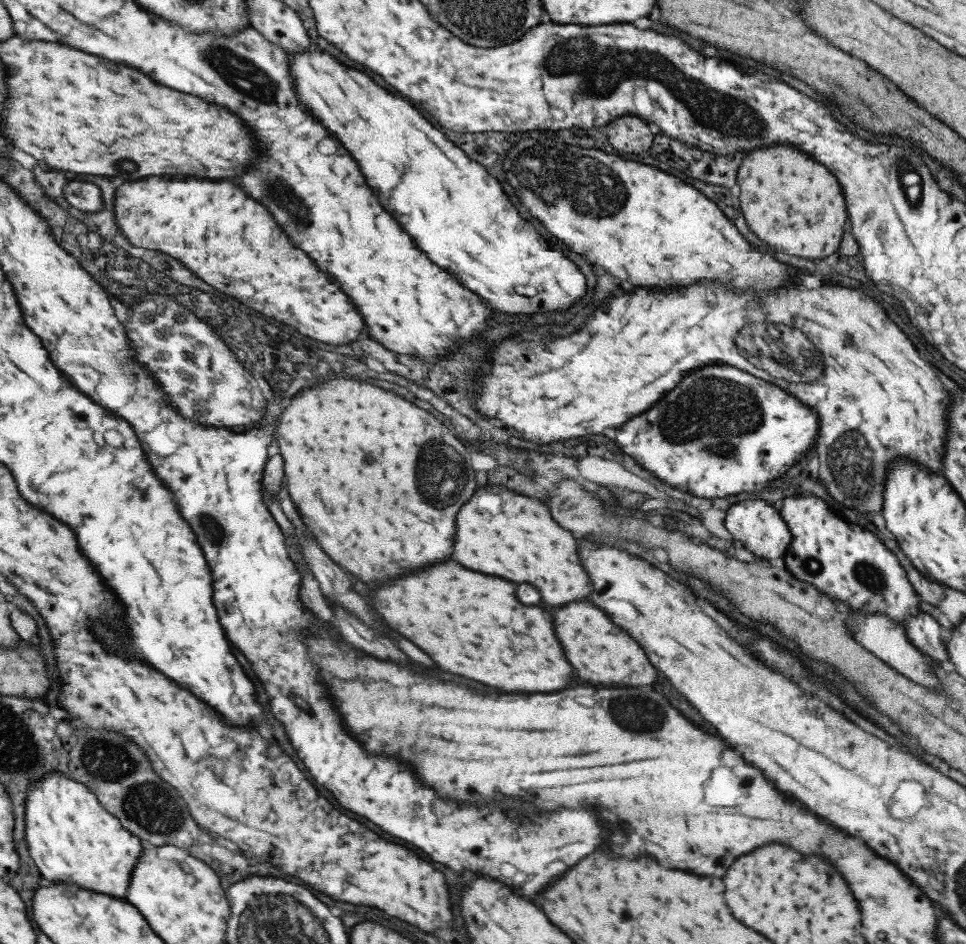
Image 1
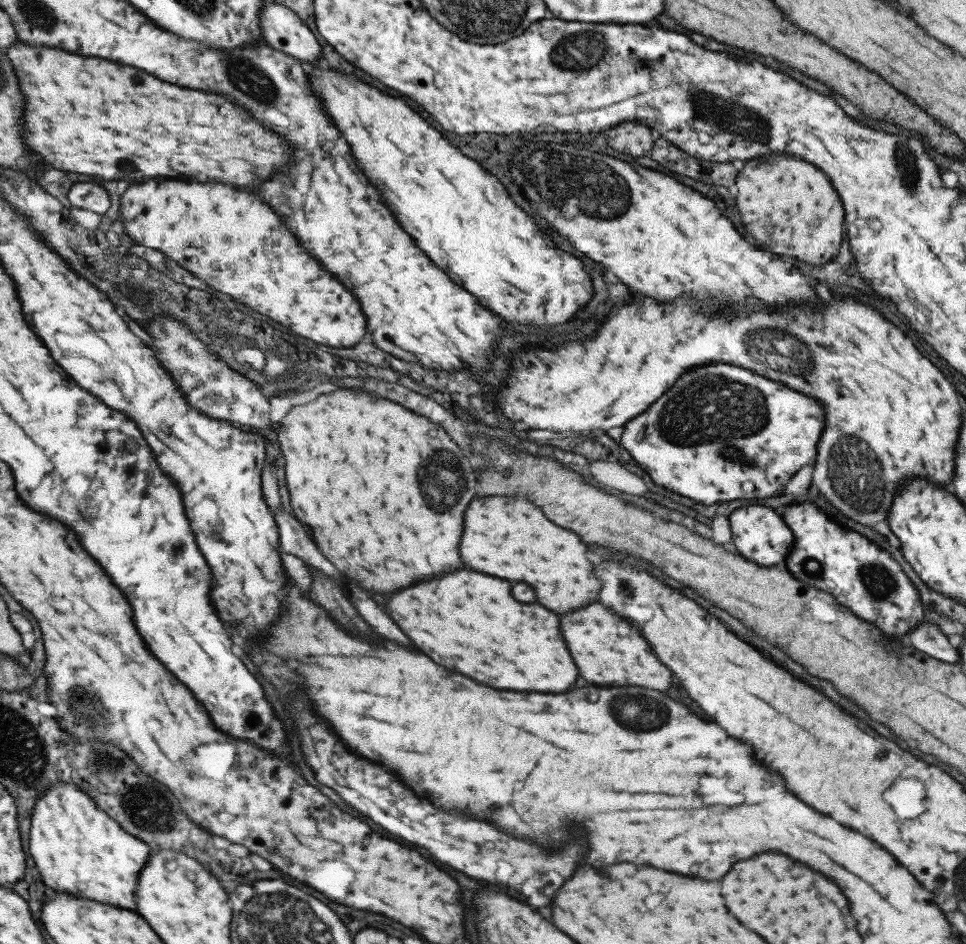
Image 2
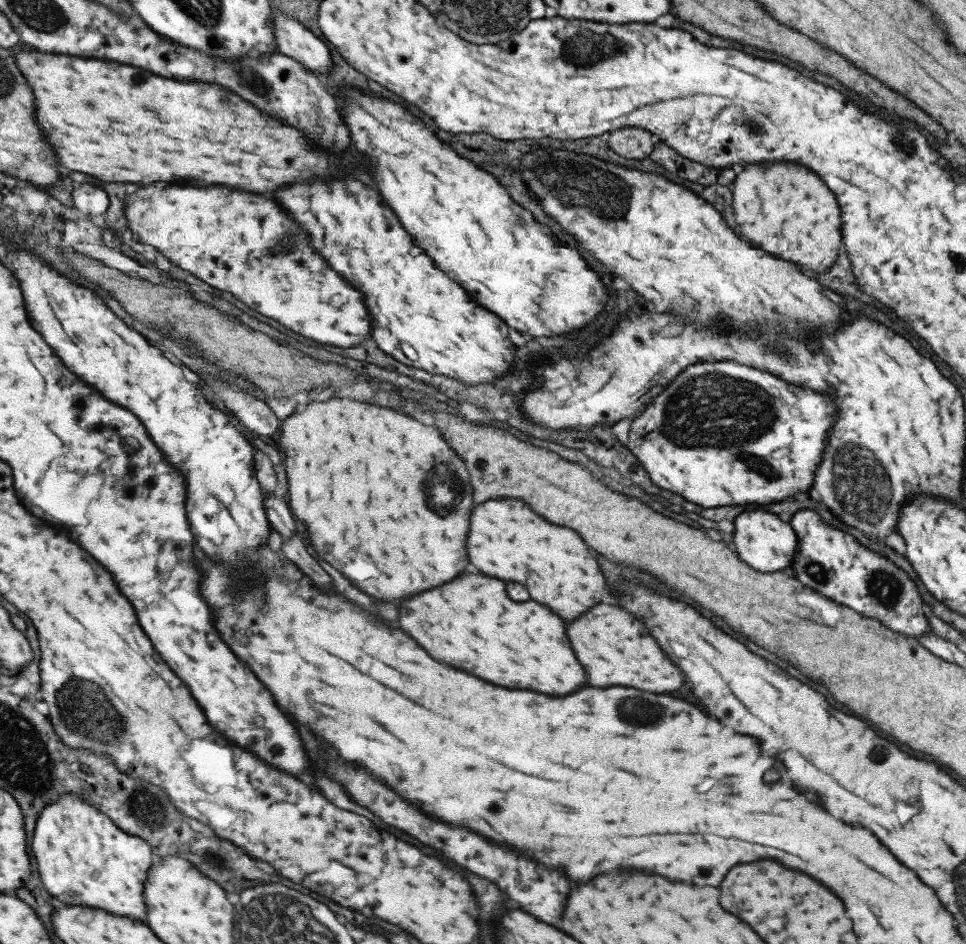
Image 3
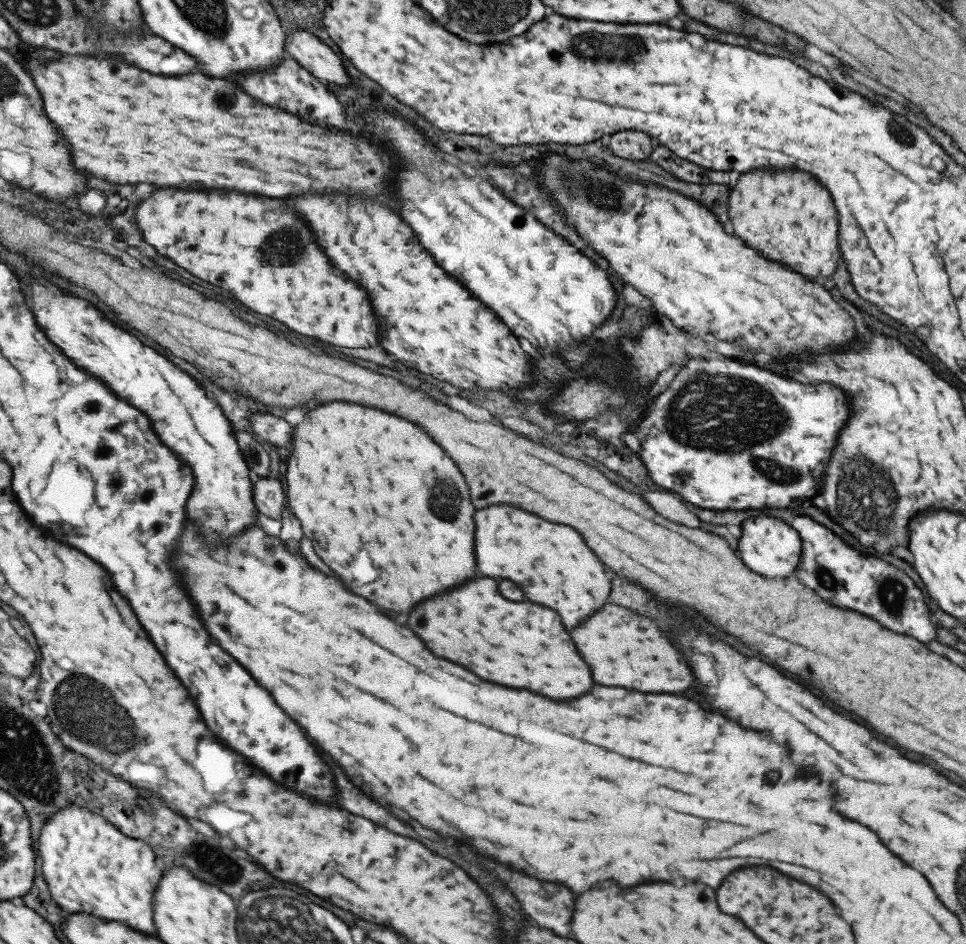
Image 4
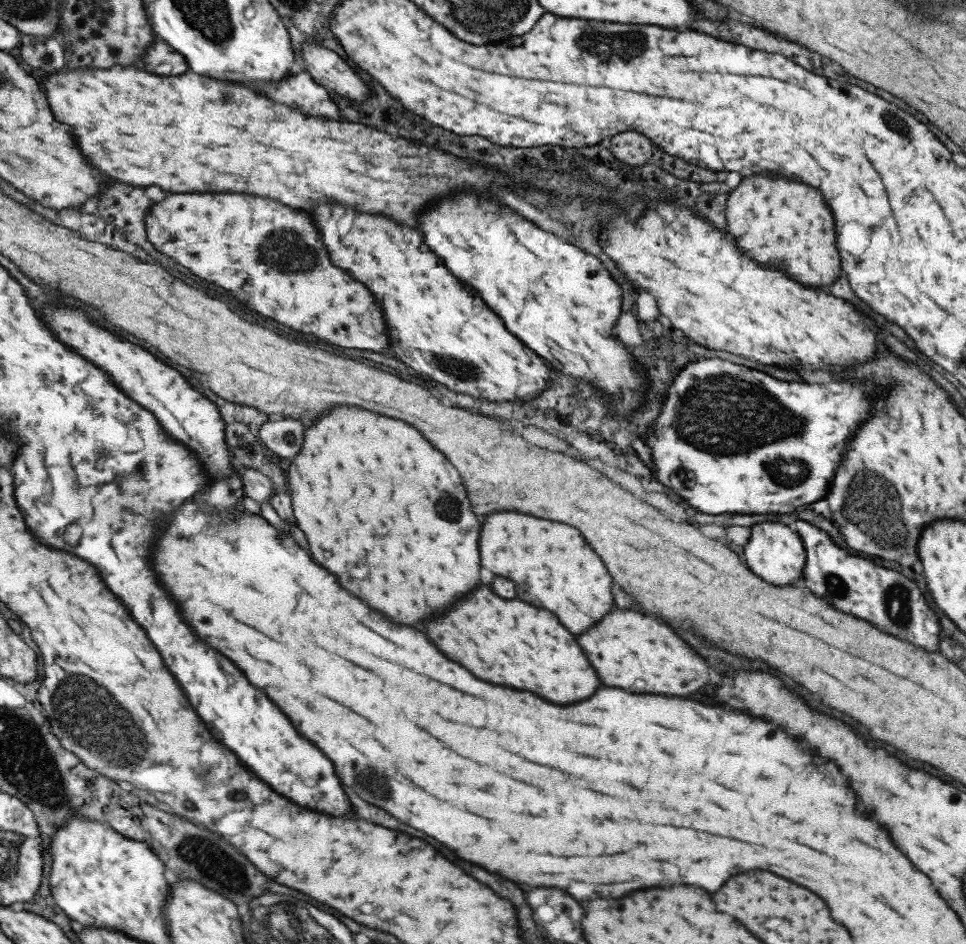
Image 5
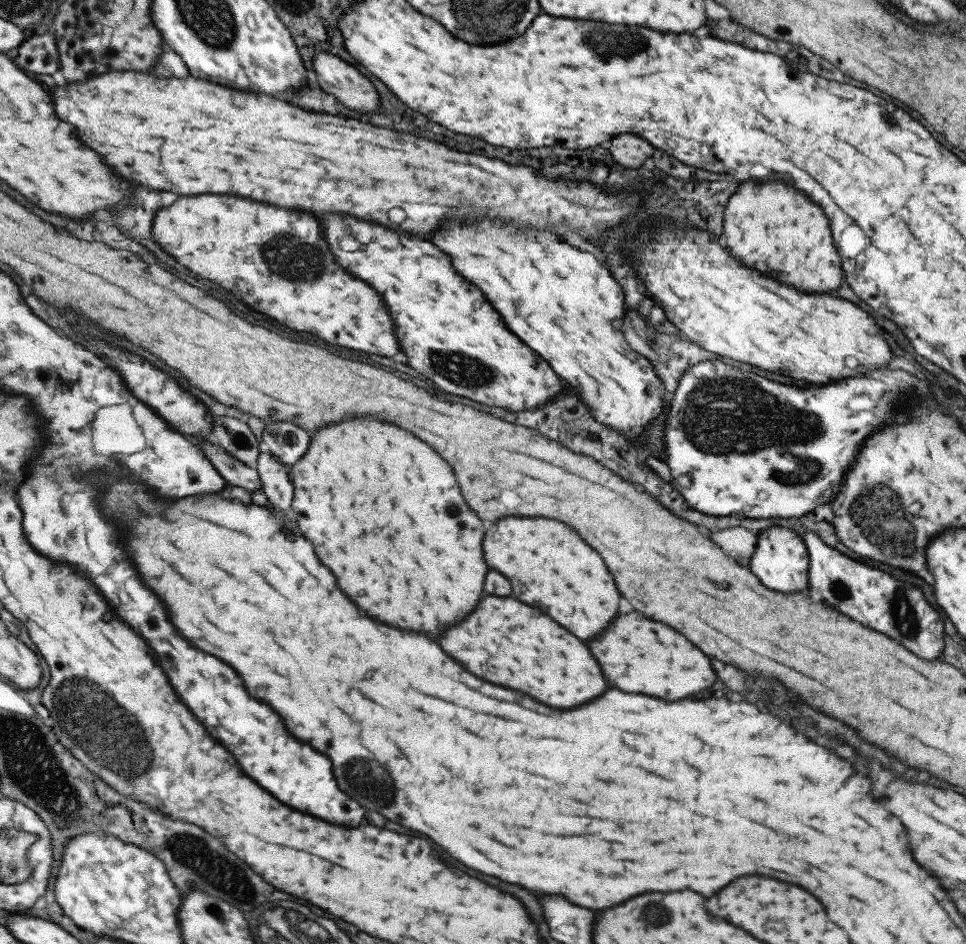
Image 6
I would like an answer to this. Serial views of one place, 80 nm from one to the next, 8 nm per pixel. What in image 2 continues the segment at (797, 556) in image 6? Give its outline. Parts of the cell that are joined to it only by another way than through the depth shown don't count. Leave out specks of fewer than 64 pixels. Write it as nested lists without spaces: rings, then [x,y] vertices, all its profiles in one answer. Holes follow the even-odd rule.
[[[745,506],[733,512],[730,509],[727,518],[733,544],[741,554],[741,558],[753,560],[758,566],[764,567],[777,566],[779,562],[784,562],[788,558],[794,543],[792,532],[784,520],[771,508]]]

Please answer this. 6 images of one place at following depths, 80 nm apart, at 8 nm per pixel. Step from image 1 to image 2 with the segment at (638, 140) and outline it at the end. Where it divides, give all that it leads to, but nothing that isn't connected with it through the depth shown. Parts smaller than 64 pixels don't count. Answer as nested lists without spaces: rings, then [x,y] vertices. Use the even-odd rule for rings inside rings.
[[[623,122],[607,130],[607,144],[621,154],[643,156],[645,152],[649,152],[653,140],[651,132],[645,126],[639,126],[635,122]]]

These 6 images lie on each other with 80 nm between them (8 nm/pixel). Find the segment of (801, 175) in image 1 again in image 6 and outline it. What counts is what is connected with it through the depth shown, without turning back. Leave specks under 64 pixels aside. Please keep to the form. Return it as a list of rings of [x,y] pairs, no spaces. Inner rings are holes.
[[[745,182],[730,196],[723,212],[723,232],[718,236],[727,252],[747,269],[756,270],[781,284],[792,286],[801,292],[833,294],[842,283],[840,256],[832,244],[827,218],[821,208],[809,202],[801,192],[795,192],[783,184],[757,184]]]

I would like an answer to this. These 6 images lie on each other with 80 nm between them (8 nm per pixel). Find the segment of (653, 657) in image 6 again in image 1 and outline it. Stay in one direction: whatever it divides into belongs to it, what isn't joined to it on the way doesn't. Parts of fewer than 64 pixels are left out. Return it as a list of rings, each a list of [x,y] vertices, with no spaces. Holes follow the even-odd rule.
[[[565,604],[553,616],[553,628],[567,662],[581,680],[611,688],[653,684],[657,680],[657,670],[649,664],[645,652],[639,650],[639,644],[635,644],[635,640],[631,640],[631,636],[627,636],[623,630],[615,628],[615,624],[611,624],[611,620],[593,604]]]

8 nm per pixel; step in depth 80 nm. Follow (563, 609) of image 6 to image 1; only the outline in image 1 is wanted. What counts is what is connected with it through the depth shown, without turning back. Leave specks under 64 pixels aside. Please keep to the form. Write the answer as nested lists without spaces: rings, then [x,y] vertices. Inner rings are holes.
[[[477,490],[463,508],[459,508],[455,524],[453,560],[465,568],[511,582],[527,582],[537,588],[543,602],[553,606],[583,600],[583,596],[591,592],[573,536],[549,518],[541,502],[507,490],[497,490],[495,494]]]

